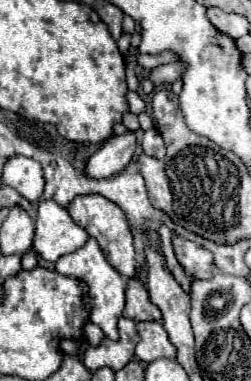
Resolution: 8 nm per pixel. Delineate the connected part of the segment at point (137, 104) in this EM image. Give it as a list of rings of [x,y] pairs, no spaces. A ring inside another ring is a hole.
[[[129,91],[127,101],[129,101],[129,111],[131,111],[131,113],[139,115],[139,113],[143,113],[143,111],[145,111],[145,101],[143,101],[143,99],[141,99],[137,93]]]

